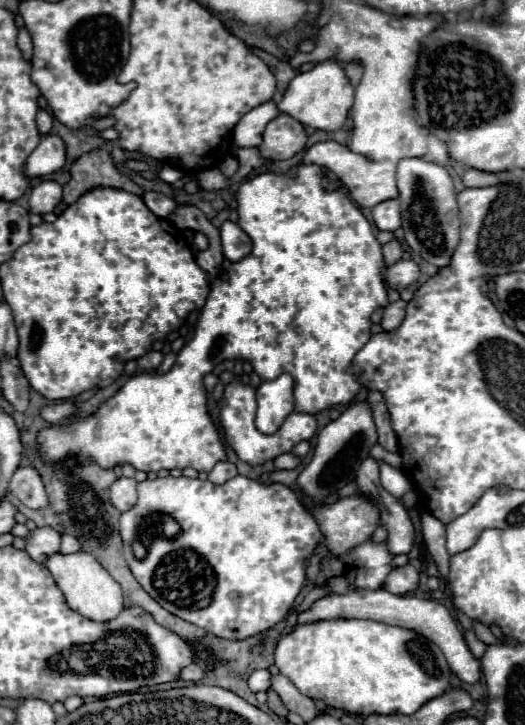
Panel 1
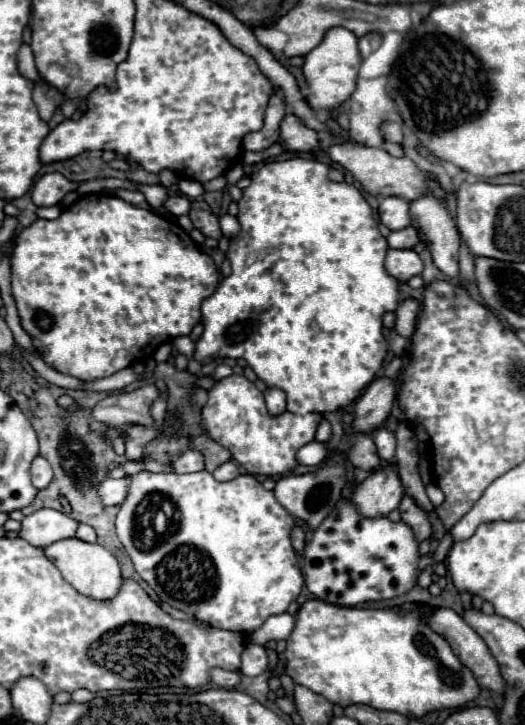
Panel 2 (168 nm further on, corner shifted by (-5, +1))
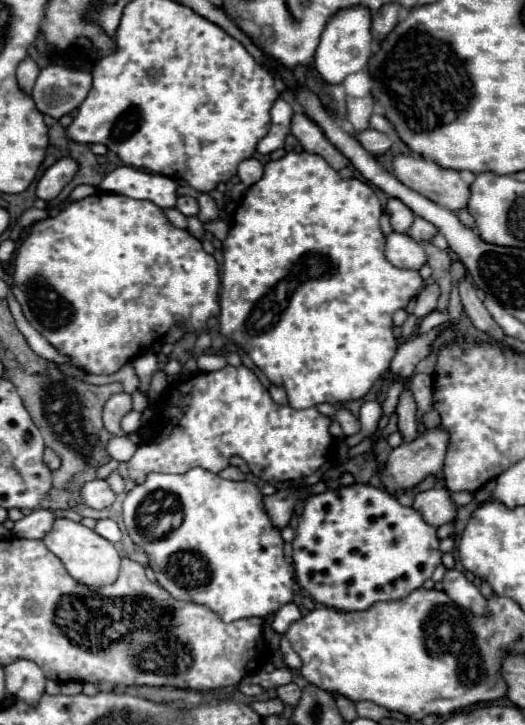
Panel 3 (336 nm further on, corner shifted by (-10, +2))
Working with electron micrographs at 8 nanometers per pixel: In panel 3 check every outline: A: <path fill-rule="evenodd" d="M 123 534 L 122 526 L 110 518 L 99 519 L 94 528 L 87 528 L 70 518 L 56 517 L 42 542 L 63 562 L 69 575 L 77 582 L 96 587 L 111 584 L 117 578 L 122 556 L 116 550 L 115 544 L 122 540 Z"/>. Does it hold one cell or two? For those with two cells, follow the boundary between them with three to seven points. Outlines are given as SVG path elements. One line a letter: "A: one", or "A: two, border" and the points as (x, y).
A: two, border (91, 529), (103, 536), (114, 544)

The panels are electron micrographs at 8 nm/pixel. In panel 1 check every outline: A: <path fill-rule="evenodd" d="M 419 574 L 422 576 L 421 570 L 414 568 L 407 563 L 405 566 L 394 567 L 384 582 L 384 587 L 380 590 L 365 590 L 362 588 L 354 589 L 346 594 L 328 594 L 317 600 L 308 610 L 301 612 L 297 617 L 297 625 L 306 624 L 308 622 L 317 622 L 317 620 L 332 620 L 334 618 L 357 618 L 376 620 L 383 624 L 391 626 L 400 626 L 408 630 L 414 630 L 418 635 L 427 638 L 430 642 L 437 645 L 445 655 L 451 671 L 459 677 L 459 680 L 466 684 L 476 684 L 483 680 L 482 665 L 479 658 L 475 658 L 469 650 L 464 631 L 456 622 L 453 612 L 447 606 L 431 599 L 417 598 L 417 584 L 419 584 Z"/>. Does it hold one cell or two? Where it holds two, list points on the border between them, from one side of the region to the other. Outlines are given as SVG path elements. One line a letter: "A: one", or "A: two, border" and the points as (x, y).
A: two, border (383, 589), (398, 594), (416, 594)

